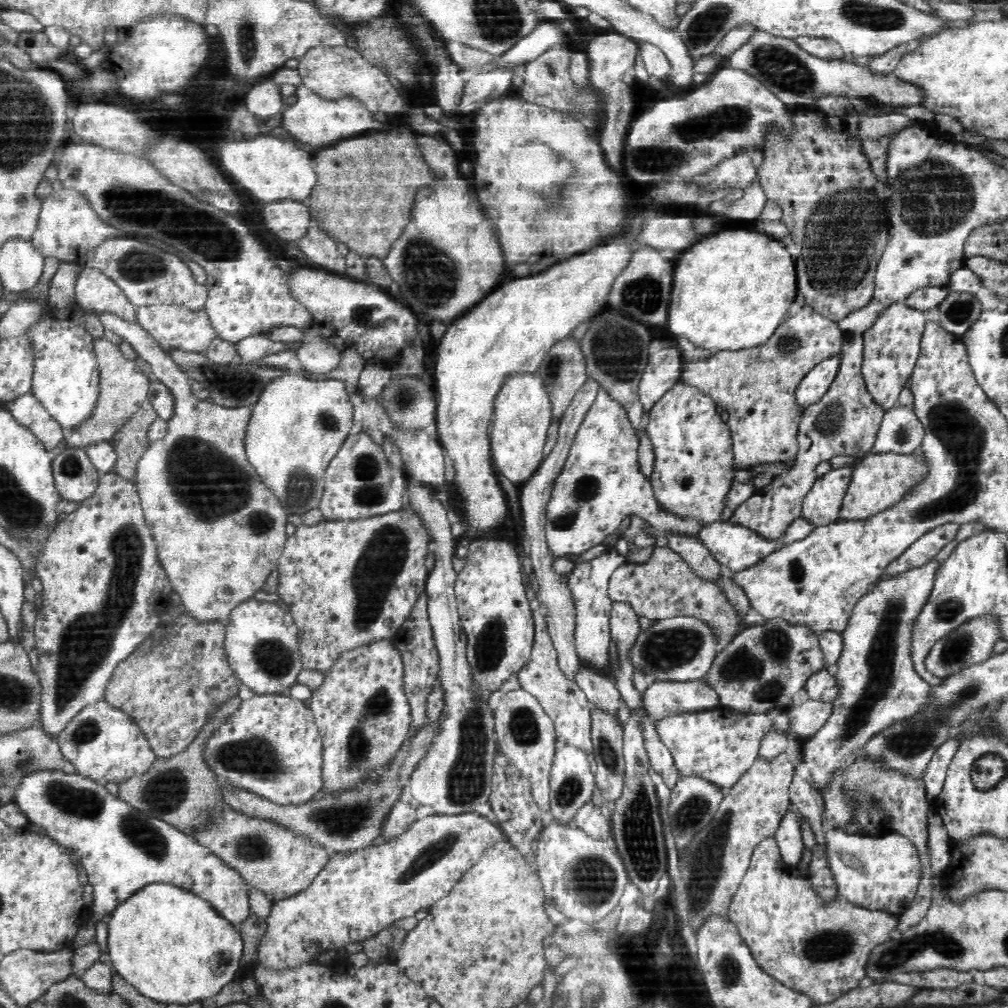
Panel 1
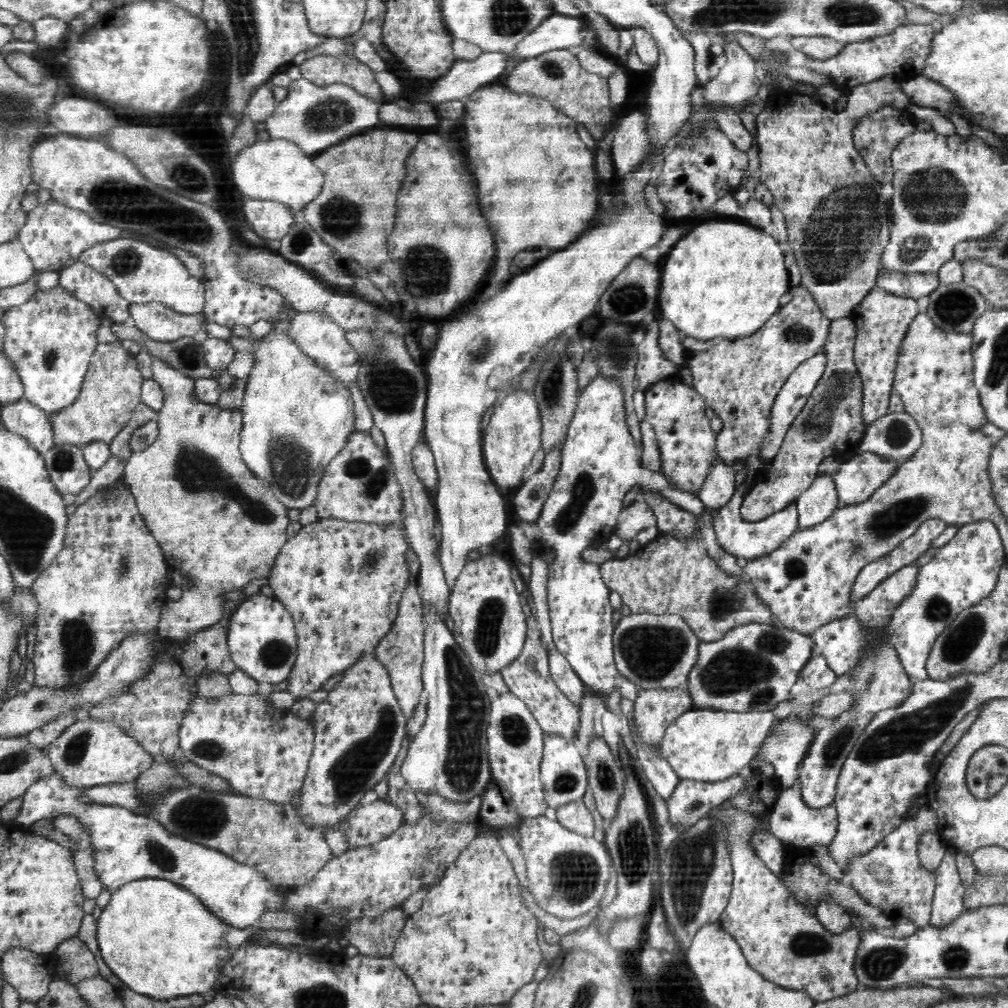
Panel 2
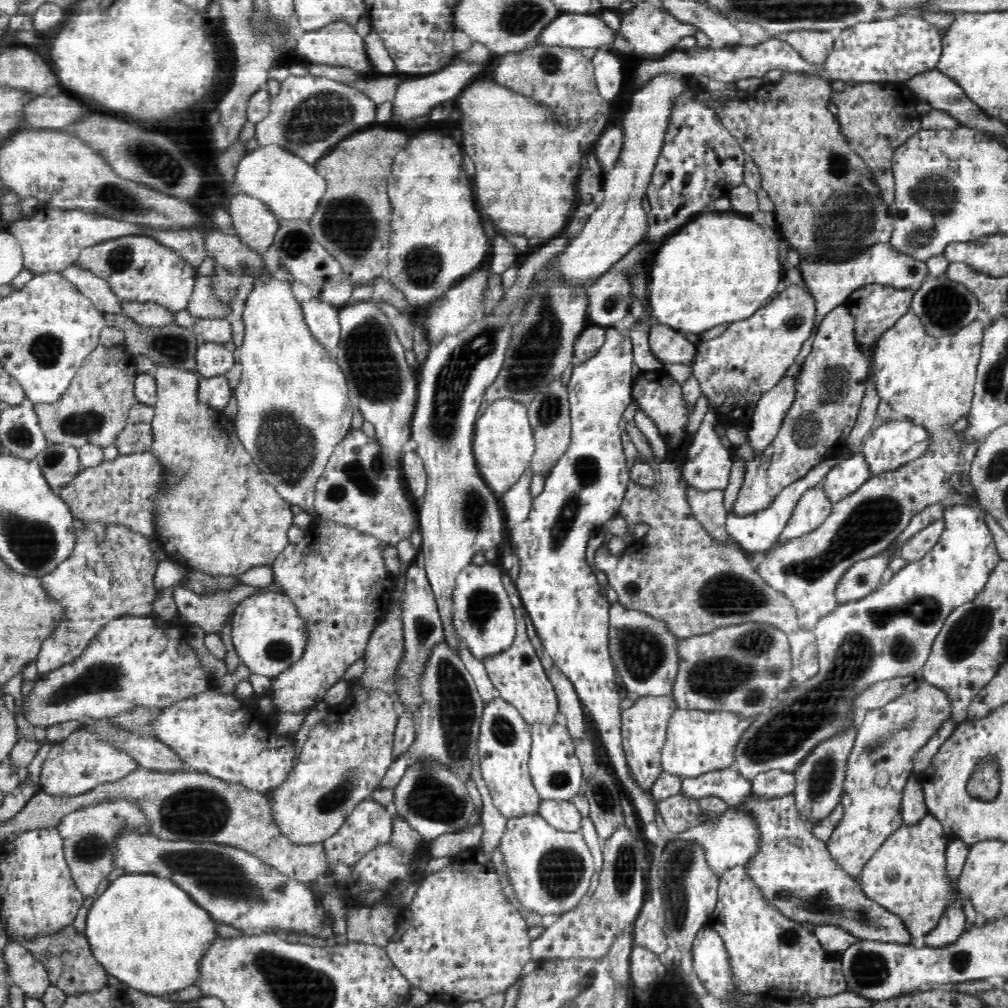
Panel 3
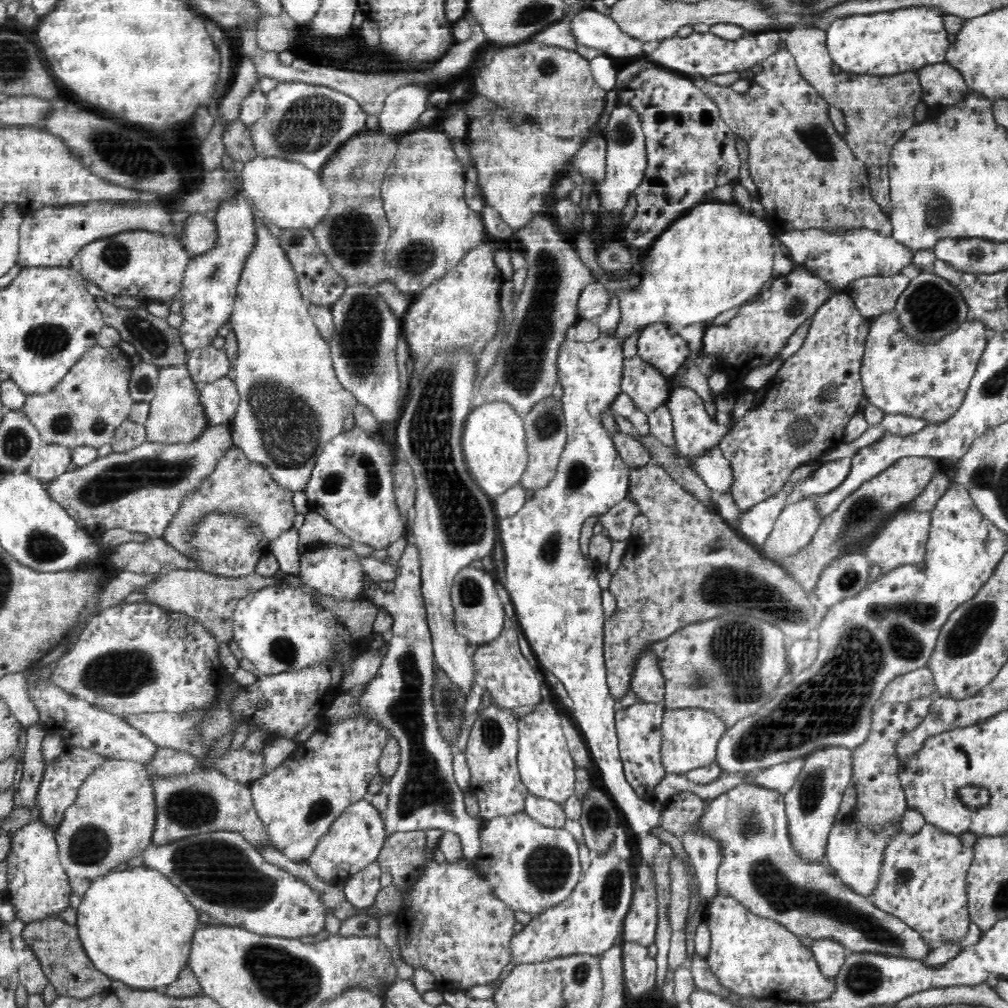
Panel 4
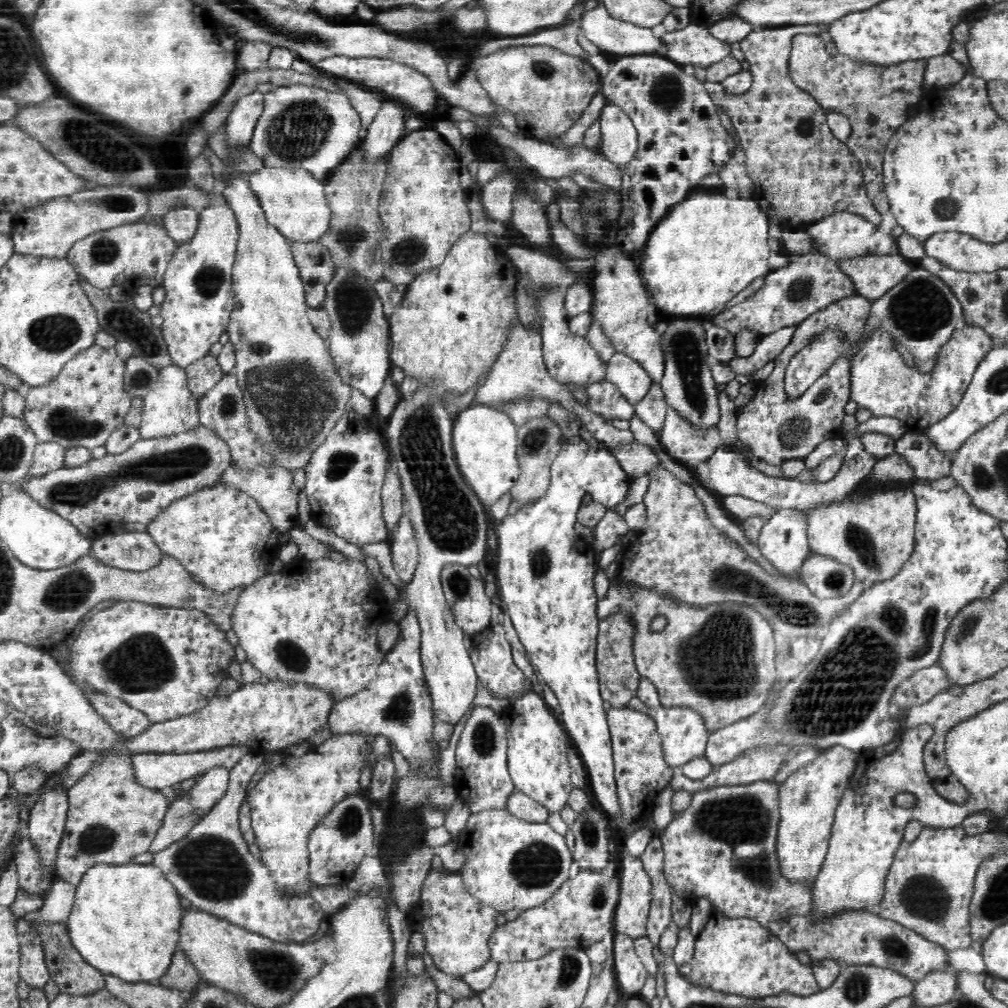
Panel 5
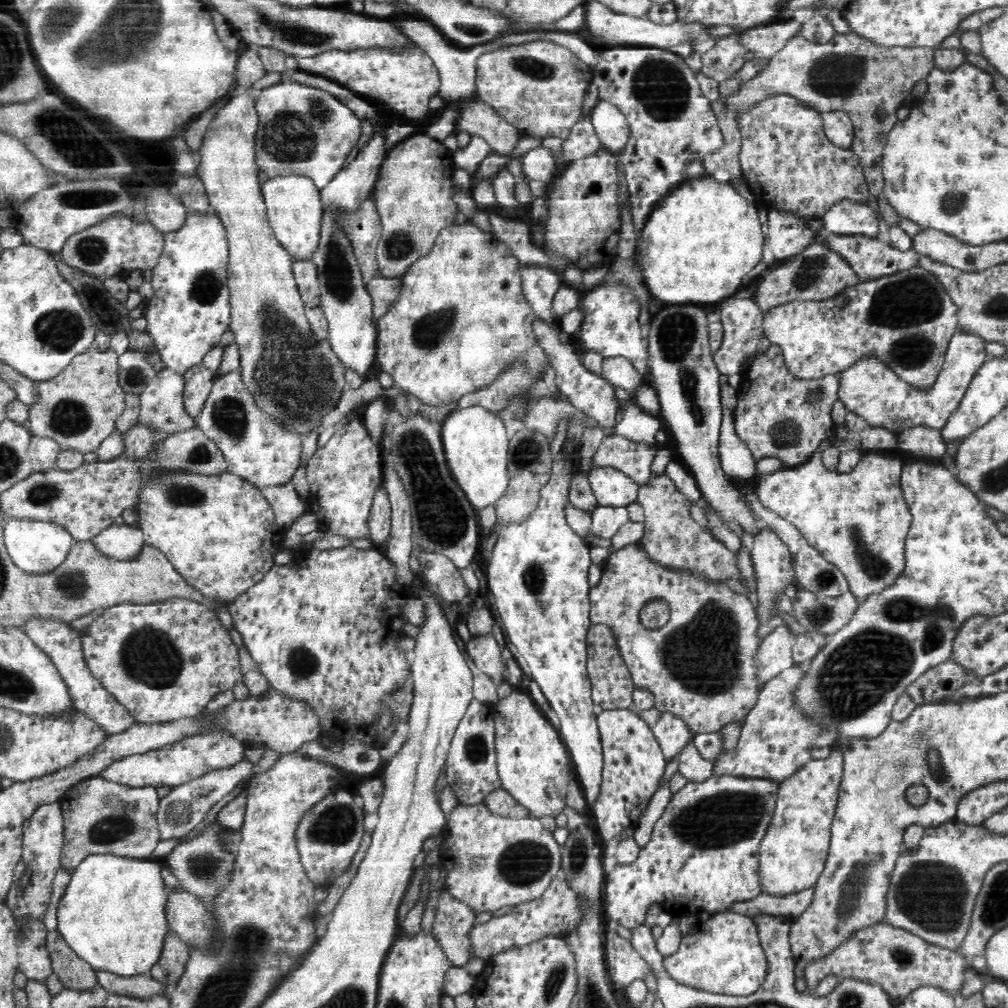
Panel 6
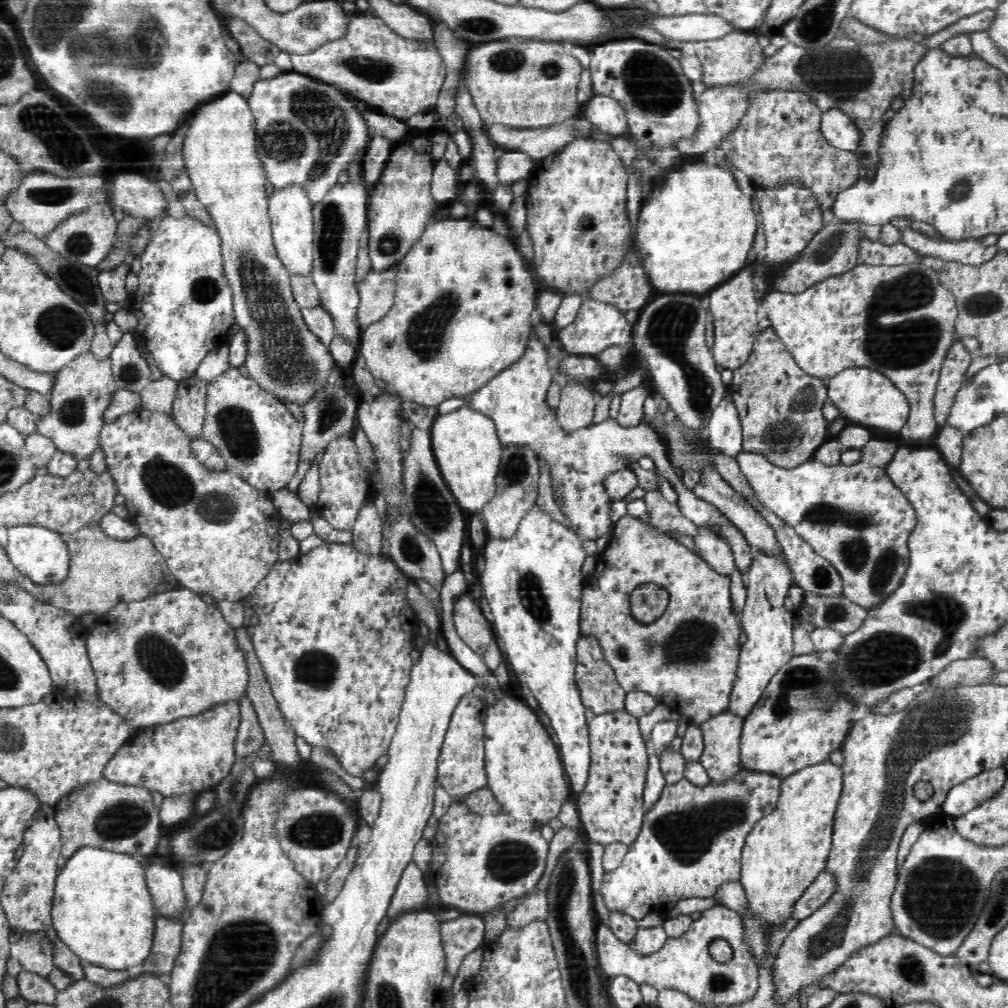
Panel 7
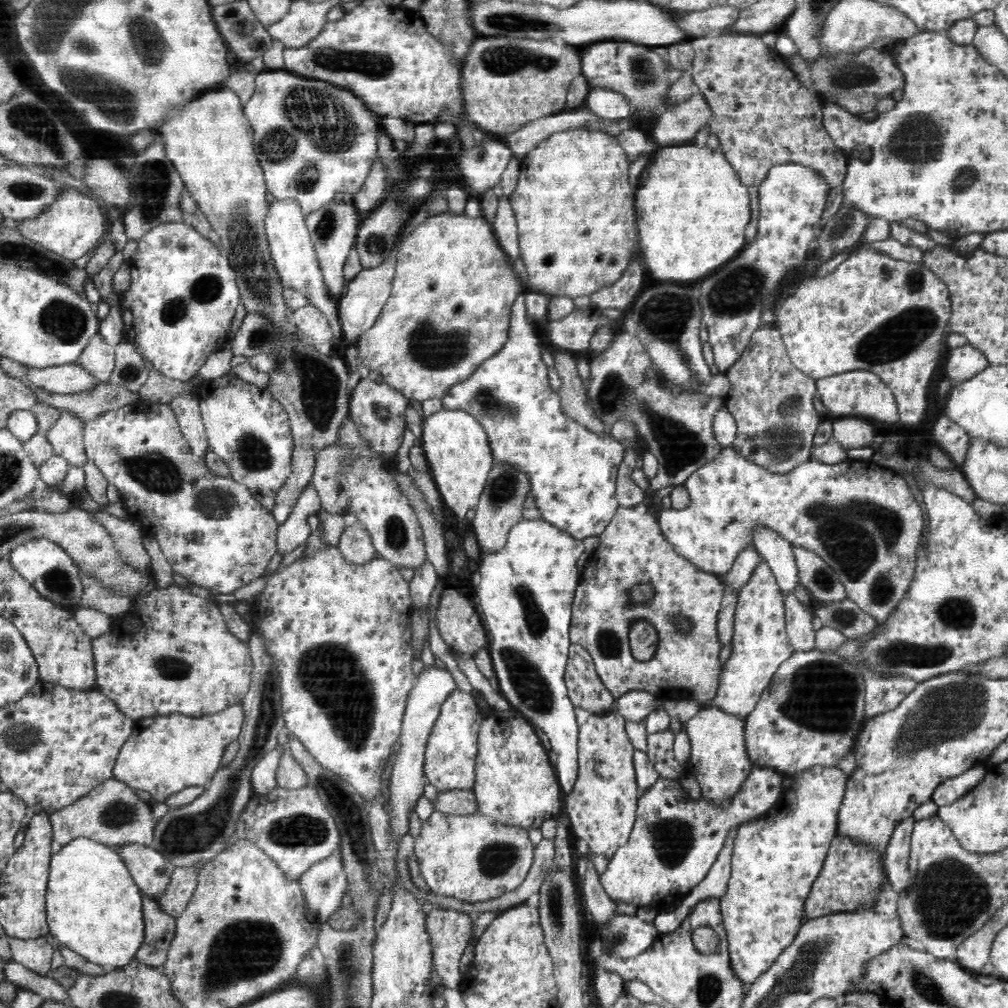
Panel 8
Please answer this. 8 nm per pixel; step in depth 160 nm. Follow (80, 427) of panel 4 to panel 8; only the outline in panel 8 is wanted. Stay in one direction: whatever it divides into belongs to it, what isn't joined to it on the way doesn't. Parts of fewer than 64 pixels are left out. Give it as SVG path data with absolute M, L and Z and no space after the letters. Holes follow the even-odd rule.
M70 410L60 411L58 420L46 432L55 455L66 459L73 467L84 467L89 460L83 434L84 422Z

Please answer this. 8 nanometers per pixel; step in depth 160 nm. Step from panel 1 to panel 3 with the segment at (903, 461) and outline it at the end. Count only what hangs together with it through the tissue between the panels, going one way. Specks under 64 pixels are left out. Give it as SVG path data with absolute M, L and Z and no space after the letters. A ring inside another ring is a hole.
M858 451L839 459L839 464L828 472L820 487L834 504L856 492L872 477L873 472L870 472L870 464L866 462L866 456Z

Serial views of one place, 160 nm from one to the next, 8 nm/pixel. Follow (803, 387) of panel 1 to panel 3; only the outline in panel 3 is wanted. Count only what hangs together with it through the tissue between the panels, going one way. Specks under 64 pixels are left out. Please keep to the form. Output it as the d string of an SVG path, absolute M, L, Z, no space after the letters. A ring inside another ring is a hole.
M793 364L780 382L765 392L758 402L750 420L747 439L754 452L764 452L770 448L778 434L782 421L795 397L795 384L803 364Z

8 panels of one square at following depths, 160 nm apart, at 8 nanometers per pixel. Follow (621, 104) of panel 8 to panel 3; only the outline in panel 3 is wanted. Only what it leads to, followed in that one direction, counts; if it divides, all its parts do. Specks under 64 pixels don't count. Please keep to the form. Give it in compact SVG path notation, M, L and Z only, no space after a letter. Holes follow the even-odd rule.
M670 72L658 74L639 88L632 96L630 108L622 116L624 130L624 150L620 160L603 178L603 203L589 216L588 224L582 227L576 238L570 240L566 250L553 257L547 268L558 273L559 280L567 288L588 288L607 270L626 256L632 248L642 242L648 225L648 214L642 207L642 198L653 177L658 157L665 144L669 116L674 110L674 102L682 94L690 92L686 77Z

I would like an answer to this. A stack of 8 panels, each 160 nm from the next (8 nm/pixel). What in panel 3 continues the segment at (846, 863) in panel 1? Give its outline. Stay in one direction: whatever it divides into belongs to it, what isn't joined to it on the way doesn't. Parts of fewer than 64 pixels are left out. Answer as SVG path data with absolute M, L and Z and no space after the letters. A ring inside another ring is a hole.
M926 814L918 824L906 825L903 823L898 827L898 830L890 834L864 865L858 876L860 888L870 900L881 904L886 910L902 918L912 938L910 944L914 947L924 947L925 937L930 935L930 932L941 922L942 914L946 912L946 908L952 902L962 902L964 899L962 894L960 894L962 899L958 899L958 895L952 891L952 883L948 877L946 848L949 841L948 836L944 834L942 823L934 815Z

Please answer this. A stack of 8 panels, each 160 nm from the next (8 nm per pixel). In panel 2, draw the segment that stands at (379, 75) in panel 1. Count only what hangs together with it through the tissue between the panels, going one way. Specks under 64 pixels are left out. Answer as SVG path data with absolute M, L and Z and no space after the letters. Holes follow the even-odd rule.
M314 56L300 66L301 76L318 86L342 83L356 89L379 104L386 103L382 98L380 85L375 82L373 70L354 56Z

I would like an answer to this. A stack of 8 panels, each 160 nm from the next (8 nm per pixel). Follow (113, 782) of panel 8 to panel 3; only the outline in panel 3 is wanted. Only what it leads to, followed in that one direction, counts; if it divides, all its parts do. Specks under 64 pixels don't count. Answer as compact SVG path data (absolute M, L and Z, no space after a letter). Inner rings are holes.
M128 800L102 801L101 804L88 805L63 816L56 828L62 835L65 861L71 870L77 889L86 897L94 897L100 882L115 869L111 864L111 846L115 836L124 826L146 832L149 830L149 825L142 809L138 808L134 801Z

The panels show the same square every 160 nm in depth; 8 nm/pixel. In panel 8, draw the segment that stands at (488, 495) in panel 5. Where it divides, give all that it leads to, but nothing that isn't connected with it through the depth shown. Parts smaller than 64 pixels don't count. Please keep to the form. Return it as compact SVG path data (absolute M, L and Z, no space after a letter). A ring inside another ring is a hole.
M443 408L424 418L420 440L442 503L446 504L452 514L466 516L469 510L478 506L492 465L496 464L485 427L464 410Z

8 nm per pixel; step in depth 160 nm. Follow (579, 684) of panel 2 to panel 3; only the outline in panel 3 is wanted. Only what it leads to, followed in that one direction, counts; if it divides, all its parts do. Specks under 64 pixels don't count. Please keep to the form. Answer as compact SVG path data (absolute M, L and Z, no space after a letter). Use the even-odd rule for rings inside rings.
M555 666L547 669L547 675L558 696L559 712L566 717L566 726L573 740L584 740L586 722L581 700L573 682Z

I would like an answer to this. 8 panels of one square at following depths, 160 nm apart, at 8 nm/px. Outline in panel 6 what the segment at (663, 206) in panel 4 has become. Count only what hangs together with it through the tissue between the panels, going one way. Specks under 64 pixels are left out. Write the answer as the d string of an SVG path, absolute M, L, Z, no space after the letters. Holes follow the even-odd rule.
M606 46L601 59L594 66L592 82L598 87L600 101L616 106L625 114L630 129L629 139L618 155L623 198L627 210L632 213L636 230L640 232L649 220L650 213L668 197L684 178L684 171L690 161L700 161L706 154L717 152L724 145L721 127L711 109L711 102L700 92L696 74L686 65L685 58L656 47Z

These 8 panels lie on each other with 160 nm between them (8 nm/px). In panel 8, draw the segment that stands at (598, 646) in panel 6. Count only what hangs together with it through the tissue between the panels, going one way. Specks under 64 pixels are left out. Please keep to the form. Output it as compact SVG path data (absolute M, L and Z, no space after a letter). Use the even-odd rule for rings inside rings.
M571 644L568 658L565 685L573 705L590 713L609 712L616 698L600 680L588 651L583 646Z

